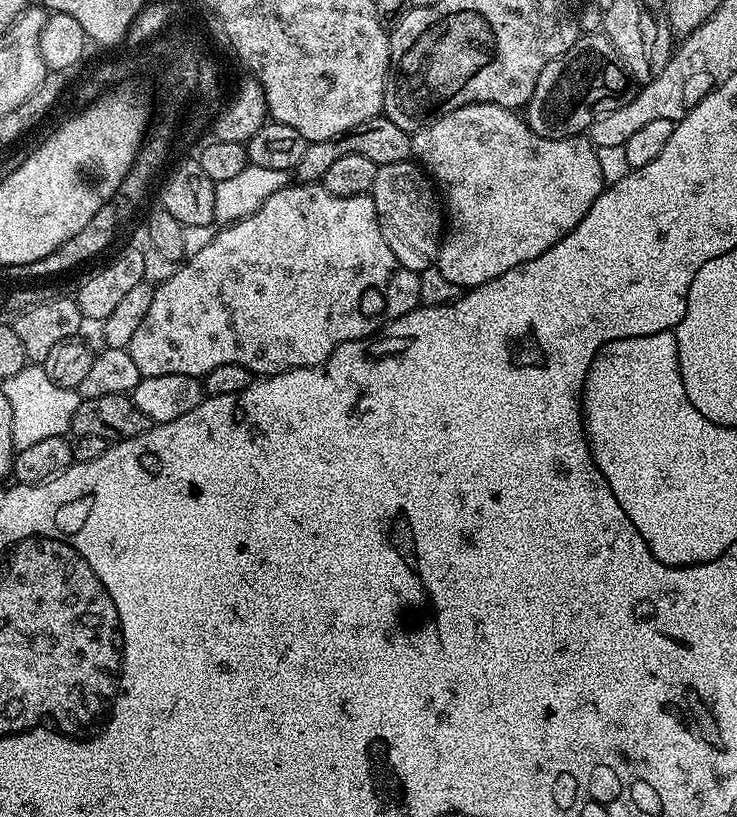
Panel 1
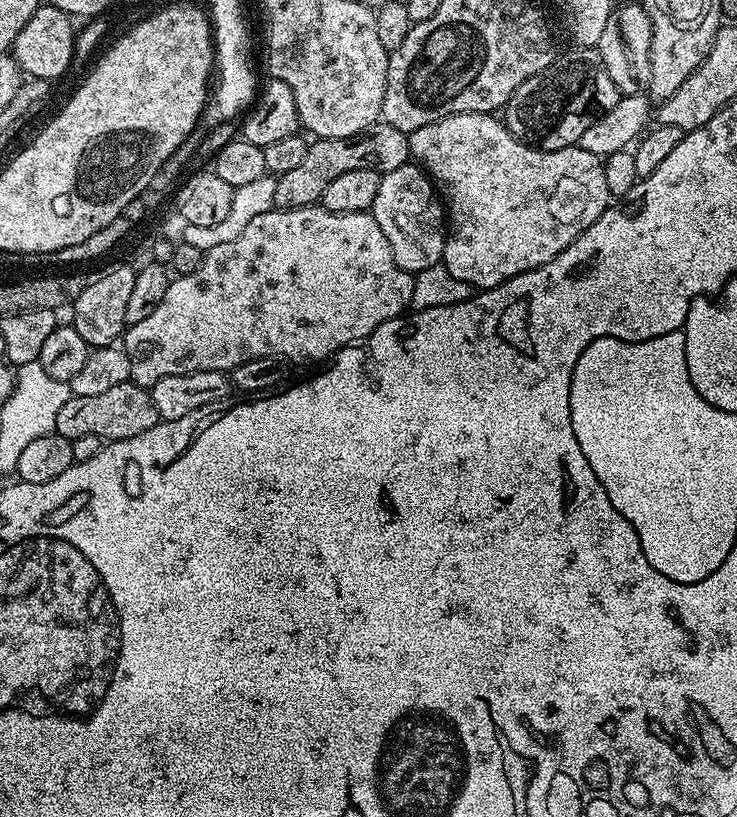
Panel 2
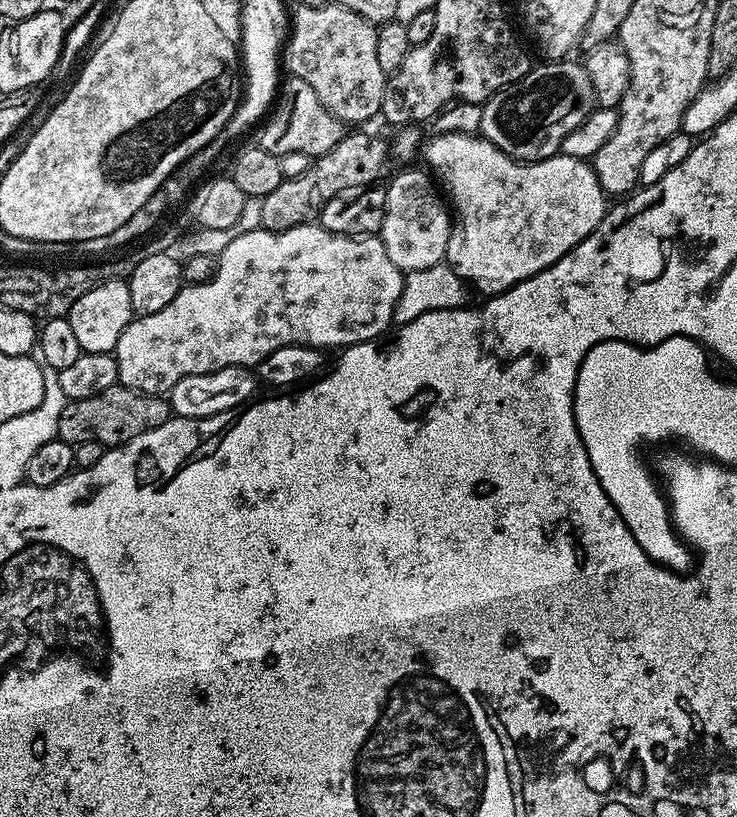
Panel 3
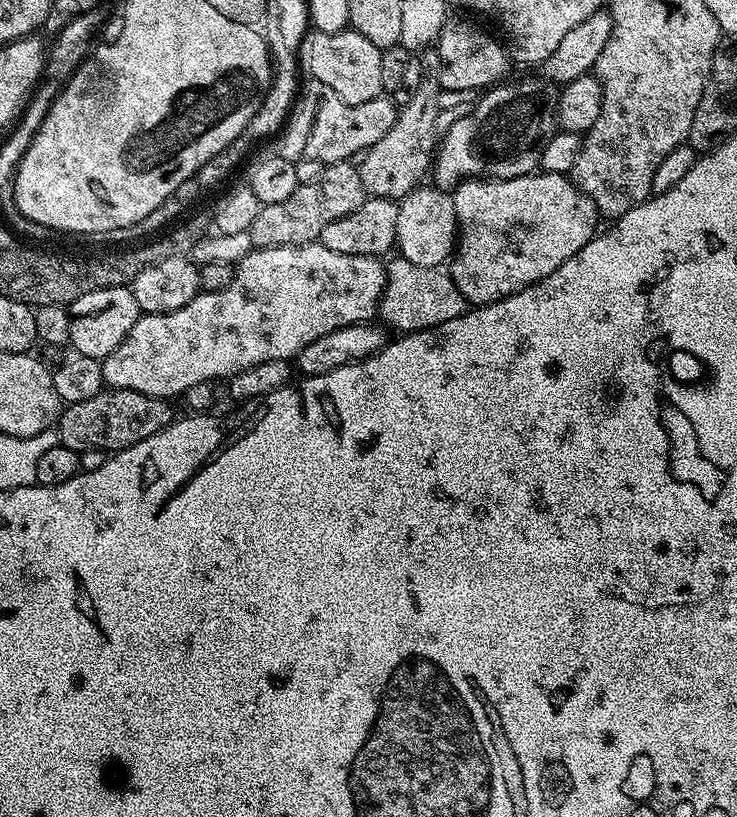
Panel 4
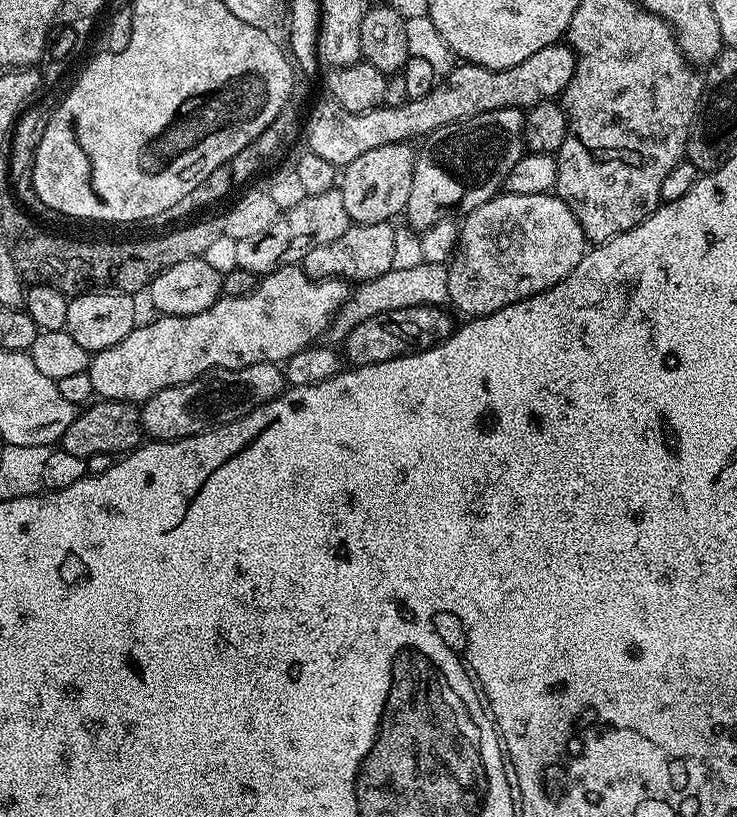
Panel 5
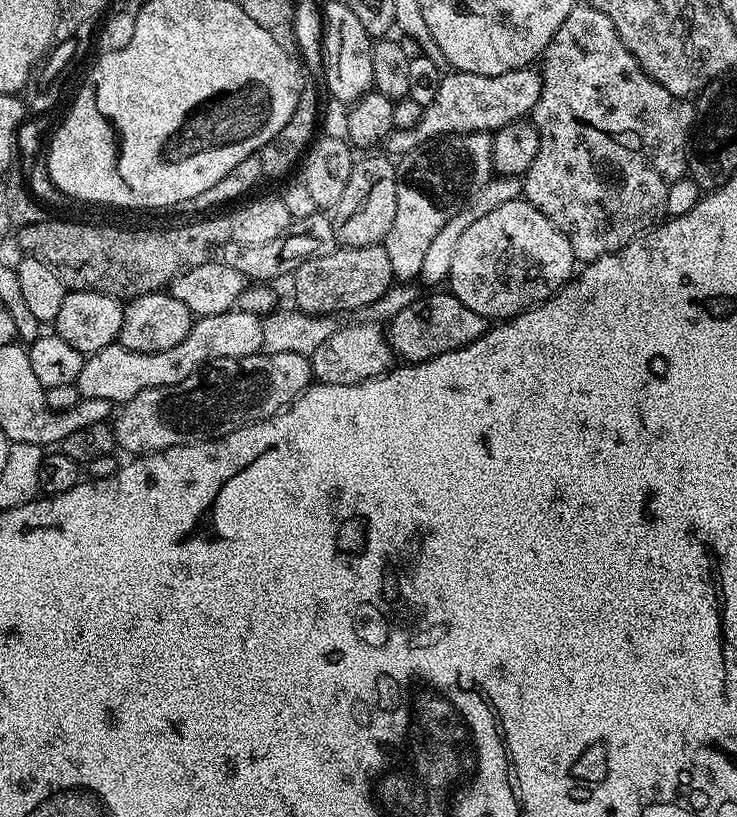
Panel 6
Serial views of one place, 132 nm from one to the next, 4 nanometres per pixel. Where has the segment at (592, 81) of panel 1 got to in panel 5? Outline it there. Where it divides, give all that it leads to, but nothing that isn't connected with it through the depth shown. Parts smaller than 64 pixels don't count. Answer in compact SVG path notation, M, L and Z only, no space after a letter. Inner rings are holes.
M523 108L490 110L462 122L454 122L432 132L423 141L424 149L416 152L414 182L410 182L410 198L406 209L408 224L415 230L429 228L434 222L449 218L460 218L491 200L503 189L504 180L525 156Z

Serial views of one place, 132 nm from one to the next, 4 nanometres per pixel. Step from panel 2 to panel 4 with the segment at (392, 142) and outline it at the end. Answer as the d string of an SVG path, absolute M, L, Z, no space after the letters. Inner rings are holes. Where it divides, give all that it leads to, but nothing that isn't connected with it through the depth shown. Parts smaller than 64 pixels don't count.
M343 160L337 164L329 164L321 171L314 184L299 184L290 198L263 205L258 218L254 218L249 226L248 233L253 245L258 248L315 244L319 241L322 230L330 226L330 222L358 210L365 199L360 170L355 163Z

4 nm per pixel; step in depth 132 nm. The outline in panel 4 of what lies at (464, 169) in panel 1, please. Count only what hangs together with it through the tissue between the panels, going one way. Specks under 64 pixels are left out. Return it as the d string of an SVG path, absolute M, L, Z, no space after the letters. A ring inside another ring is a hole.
M537 170L509 180L465 178L456 185L451 198L456 211L458 239L450 257L450 271L454 286L462 290L465 301L472 306L493 304L537 284L542 278L554 274L566 258L574 258L574 254L578 254L578 250L582 250L582 246L586 246L598 232L594 202L562 174Z

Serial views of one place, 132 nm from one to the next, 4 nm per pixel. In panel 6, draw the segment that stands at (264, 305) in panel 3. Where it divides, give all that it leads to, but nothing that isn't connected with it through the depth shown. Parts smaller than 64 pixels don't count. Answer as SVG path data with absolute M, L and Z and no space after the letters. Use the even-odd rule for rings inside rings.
M239 310L201 316L193 323L186 338L176 346L170 346L168 350L139 352L124 348L117 342L91 353L85 359L75 386L85 400L106 398L112 405L122 406L130 398L134 398L134 394L142 394L142 390L180 384L190 378L190 374L218 358L254 356L263 346L264 320L261 317Z

